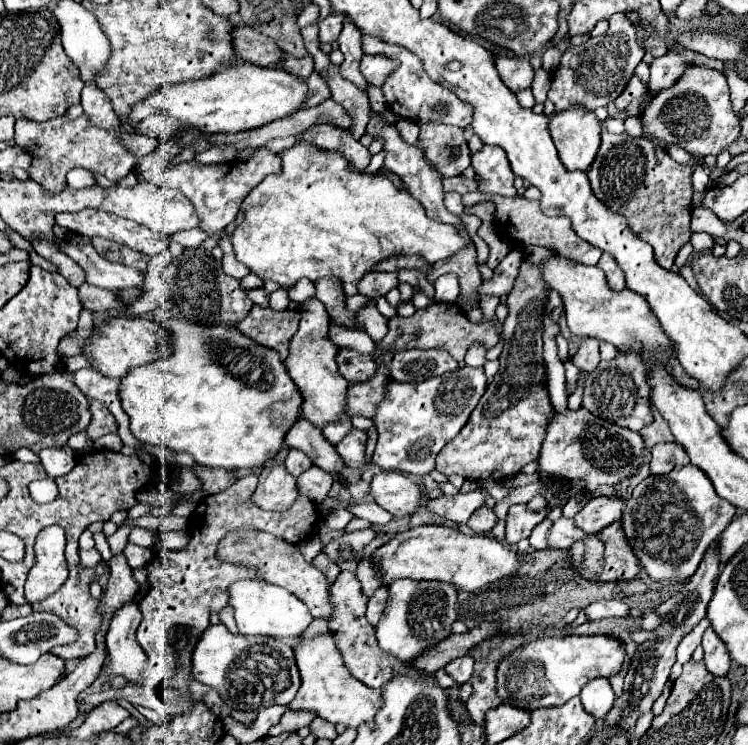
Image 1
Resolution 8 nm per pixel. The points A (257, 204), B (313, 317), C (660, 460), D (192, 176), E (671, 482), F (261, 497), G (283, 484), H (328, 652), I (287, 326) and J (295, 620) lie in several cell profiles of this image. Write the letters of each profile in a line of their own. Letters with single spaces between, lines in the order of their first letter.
A
B
C
D
E
F G
H
I
J

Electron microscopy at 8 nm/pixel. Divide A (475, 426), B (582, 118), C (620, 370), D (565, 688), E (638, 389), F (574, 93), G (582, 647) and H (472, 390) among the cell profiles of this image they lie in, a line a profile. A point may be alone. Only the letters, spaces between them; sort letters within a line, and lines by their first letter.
A
B
C E
D G
F
H

